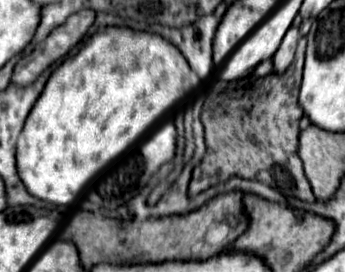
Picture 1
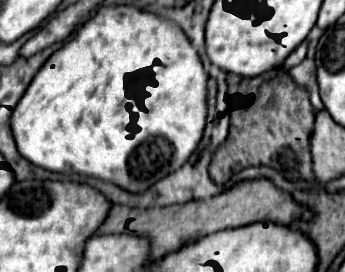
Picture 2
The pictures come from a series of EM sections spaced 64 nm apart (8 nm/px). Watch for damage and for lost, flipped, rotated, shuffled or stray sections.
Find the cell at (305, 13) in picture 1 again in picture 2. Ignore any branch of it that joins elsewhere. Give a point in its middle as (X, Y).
(335, 5)

